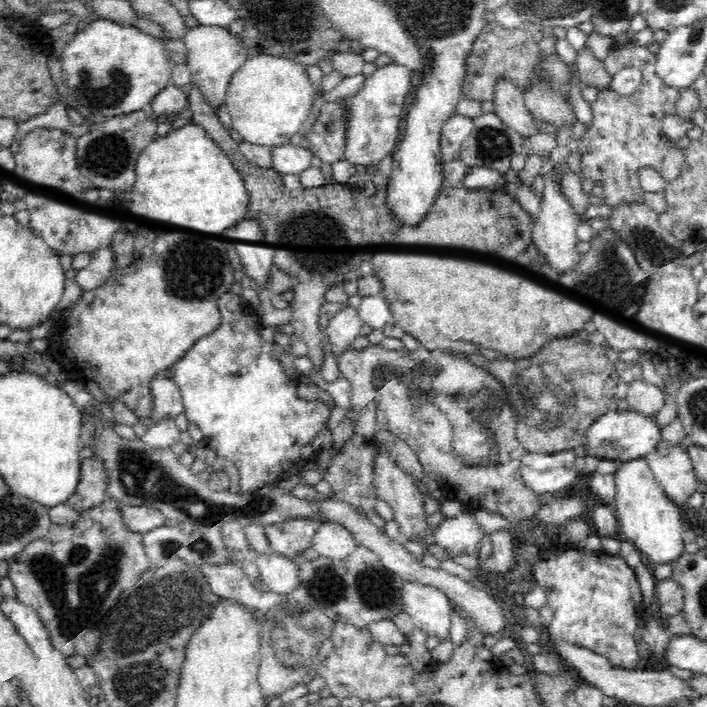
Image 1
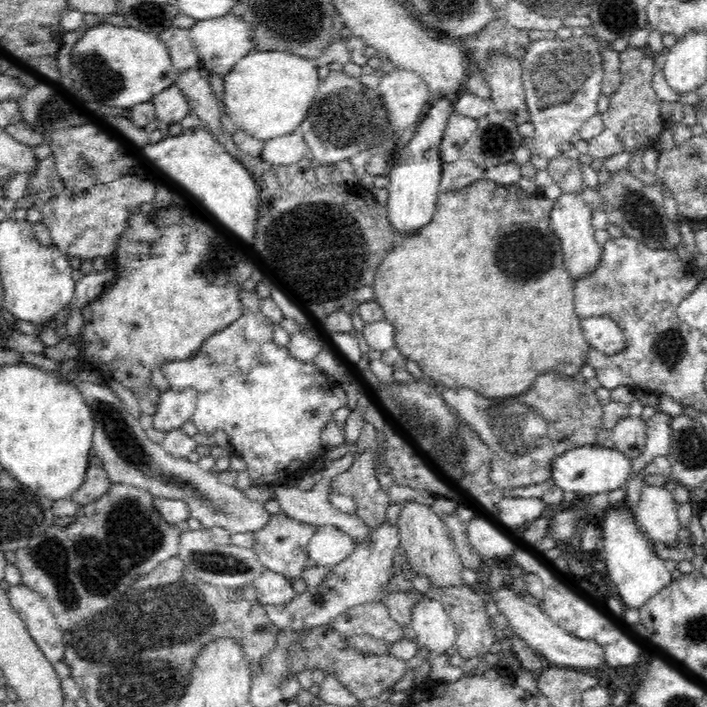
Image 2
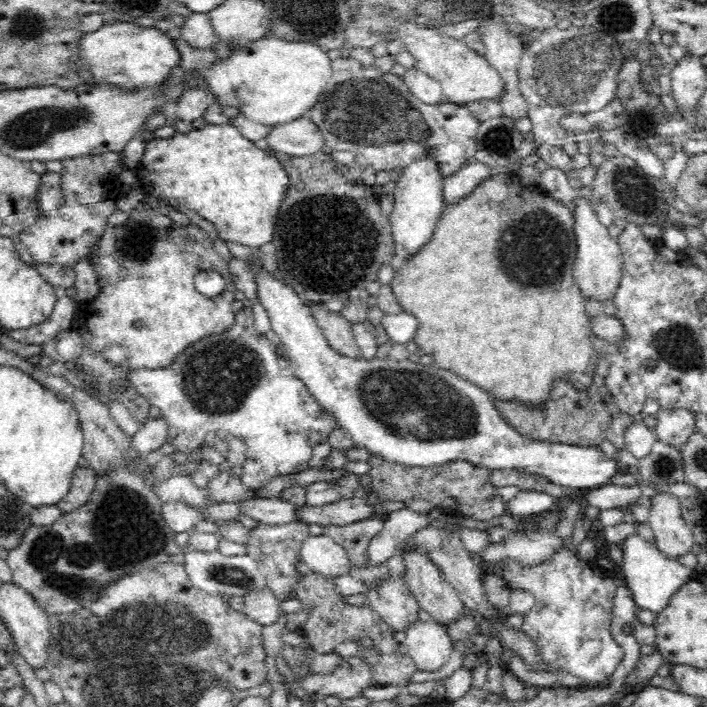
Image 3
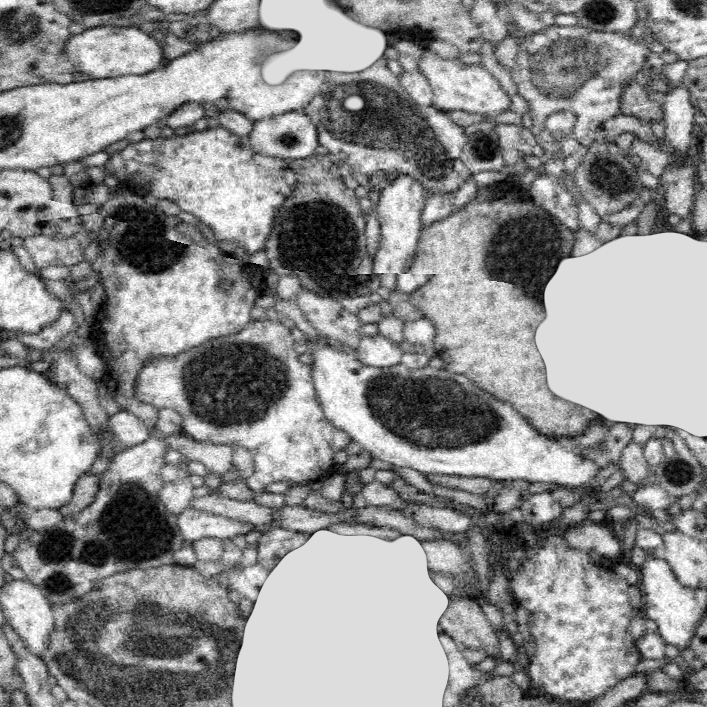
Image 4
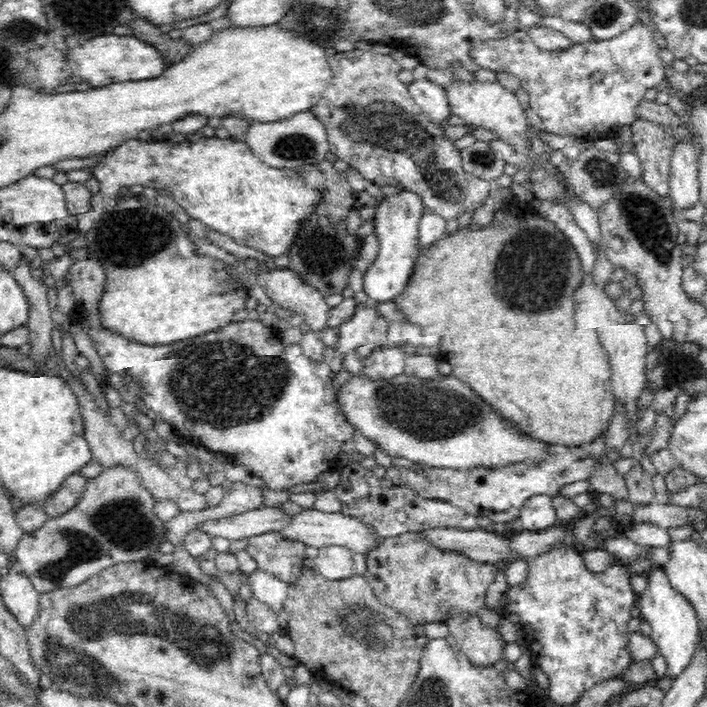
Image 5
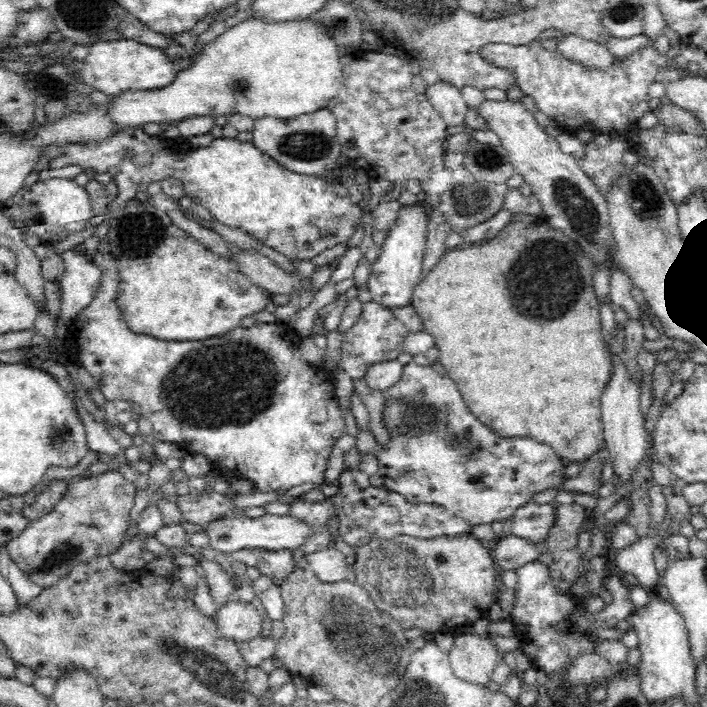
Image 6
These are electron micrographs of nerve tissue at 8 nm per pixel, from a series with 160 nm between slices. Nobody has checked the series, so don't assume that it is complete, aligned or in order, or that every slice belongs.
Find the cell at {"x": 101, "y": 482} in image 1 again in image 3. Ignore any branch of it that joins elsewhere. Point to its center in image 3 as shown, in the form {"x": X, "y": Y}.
{"x": 83, "y": 483}

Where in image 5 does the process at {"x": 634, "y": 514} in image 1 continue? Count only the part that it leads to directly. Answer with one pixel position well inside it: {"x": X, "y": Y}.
{"x": 674, "y": 623}

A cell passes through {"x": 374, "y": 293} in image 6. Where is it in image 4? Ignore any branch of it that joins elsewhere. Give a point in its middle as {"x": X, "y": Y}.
{"x": 400, "y": 206}

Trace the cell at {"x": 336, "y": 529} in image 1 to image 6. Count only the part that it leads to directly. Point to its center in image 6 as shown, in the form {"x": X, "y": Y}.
{"x": 330, "y": 566}

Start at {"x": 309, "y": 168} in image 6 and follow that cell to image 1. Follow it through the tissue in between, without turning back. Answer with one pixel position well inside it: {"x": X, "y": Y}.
{"x": 287, "y": 160}

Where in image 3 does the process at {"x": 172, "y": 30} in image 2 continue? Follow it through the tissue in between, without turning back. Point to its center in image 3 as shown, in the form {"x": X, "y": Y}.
{"x": 197, "y": 30}

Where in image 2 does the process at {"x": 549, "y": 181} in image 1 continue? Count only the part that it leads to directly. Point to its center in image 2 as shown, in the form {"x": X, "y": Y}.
{"x": 571, "y": 219}

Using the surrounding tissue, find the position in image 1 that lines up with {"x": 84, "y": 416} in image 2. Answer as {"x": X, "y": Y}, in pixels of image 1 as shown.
{"x": 69, "y": 423}

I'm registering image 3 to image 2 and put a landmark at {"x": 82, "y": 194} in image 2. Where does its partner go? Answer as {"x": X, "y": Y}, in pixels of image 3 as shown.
{"x": 69, "y": 209}

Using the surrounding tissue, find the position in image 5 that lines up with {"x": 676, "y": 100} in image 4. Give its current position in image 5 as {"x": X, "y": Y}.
{"x": 678, "y": 104}

